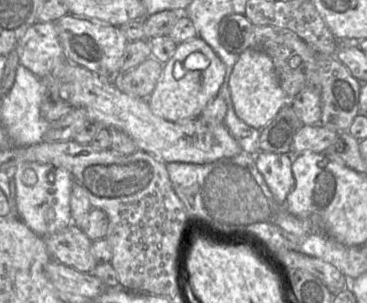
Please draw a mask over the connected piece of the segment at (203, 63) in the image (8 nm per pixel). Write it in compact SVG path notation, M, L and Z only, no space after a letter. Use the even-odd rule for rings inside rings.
M199 36L177 45L170 59L164 63L163 72L151 95L147 98L152 112L168 121L183 121L201 115L207 104L215 98L224 81L226 66L214 50Z

